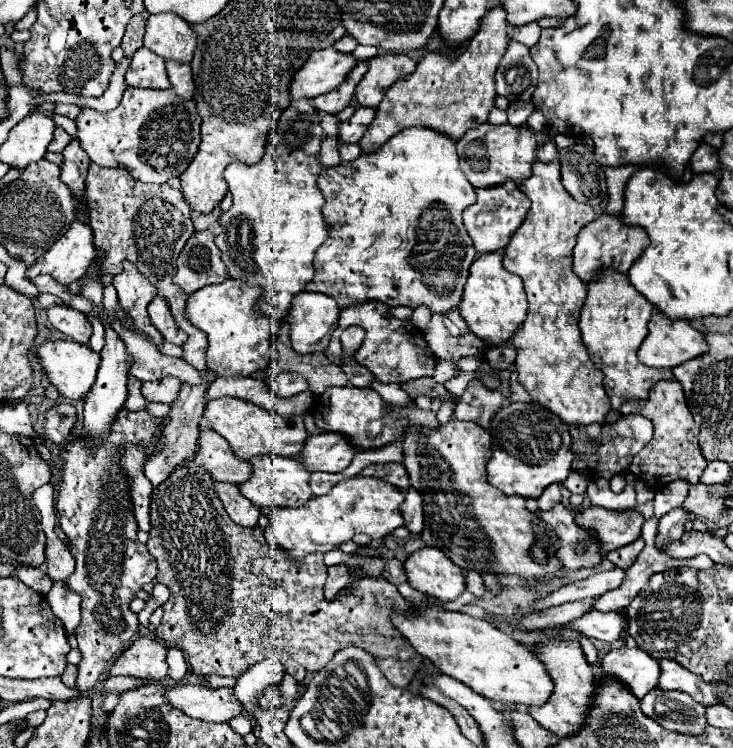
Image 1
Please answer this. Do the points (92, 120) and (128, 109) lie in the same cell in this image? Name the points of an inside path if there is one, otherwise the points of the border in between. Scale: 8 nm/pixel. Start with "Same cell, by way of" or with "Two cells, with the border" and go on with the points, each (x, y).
Same cell, by way of (125, 132)

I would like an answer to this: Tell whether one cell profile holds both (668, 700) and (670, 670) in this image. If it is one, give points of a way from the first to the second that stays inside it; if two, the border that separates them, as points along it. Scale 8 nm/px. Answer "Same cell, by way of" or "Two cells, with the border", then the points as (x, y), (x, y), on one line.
Two cells, with the border (657, 688), (687, 693), (694, 701), (701, 703), (706, 708)

